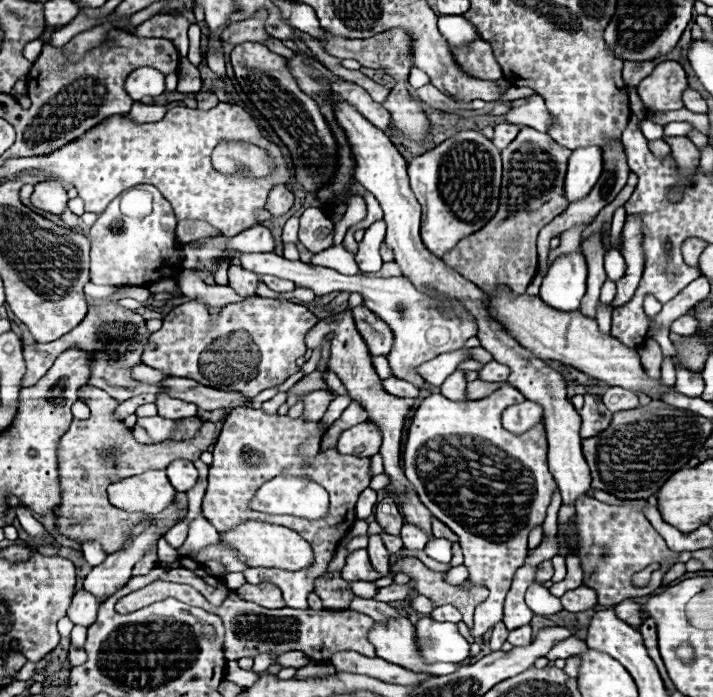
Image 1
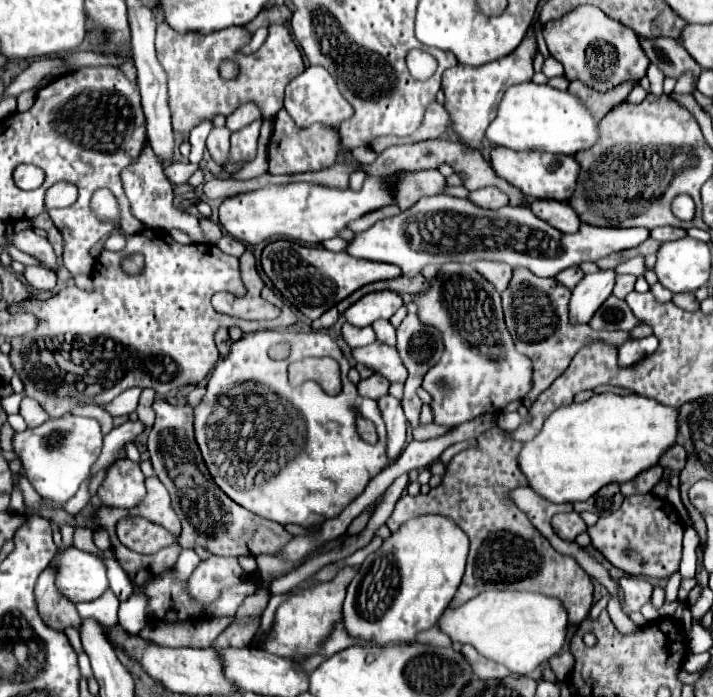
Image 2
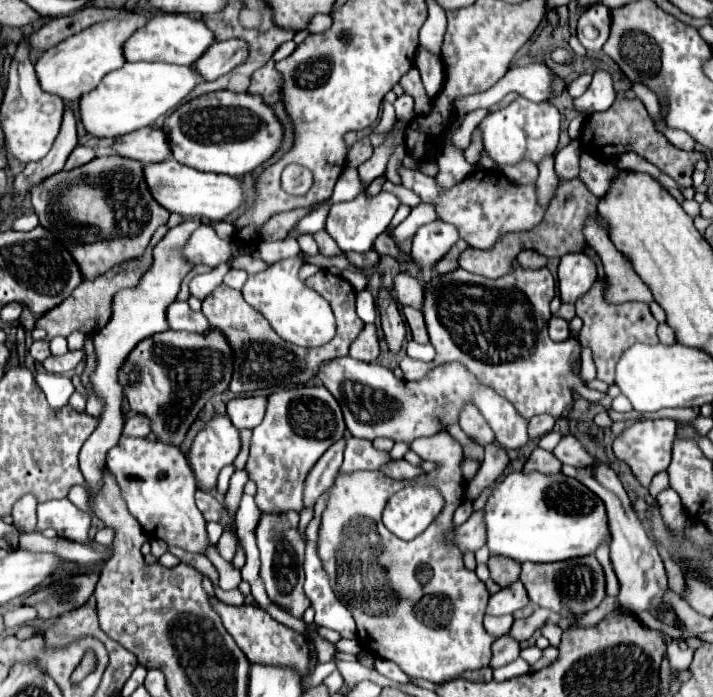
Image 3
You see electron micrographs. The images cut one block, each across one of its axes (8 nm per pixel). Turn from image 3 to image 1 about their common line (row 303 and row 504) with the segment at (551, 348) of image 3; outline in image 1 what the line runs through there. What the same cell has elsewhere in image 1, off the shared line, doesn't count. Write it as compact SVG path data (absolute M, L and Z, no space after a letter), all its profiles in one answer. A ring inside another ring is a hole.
M508 382L496 392L480 400L454 402L442 394L430 394L418 406L404 444L404 474L418 492L422 504L442 520L454 534L460 536L460 546L464 552L464 566L468 568L468 582L486 586L490 596L476 608L474 628L470 634L474 638L486 634L494 624L504 618L504 598L510 590L512 578L528 556L528 534L534 526L542 526L547 509L556 490L556 482L548 472L546 458L546 432L542 423L537 424L522 435L514 436L500 424L500 412L508 406L521 403L525 397ZM470 438L478 438L480 444L470 448Z

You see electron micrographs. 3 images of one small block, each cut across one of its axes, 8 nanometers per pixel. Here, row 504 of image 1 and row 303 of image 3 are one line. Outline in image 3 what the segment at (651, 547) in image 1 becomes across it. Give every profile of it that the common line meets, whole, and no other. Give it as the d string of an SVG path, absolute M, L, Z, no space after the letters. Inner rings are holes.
M598 278L596 284L590 288L590 292L586 292L586 296L580 296L576 302L576 316L582 318L584 326L578 334L582 346L590 346L592 348L592 356L598 368L598 380L612 384L614 382L614 366L610 366L610 360L616 362L618 356L622 356L622 352L626 348L630 348L636 342L642 344L656 344L658 336L656 336L656 318L652 316L648 304L642 302L624 302L624 304L610 304L606 300L606 278Z

